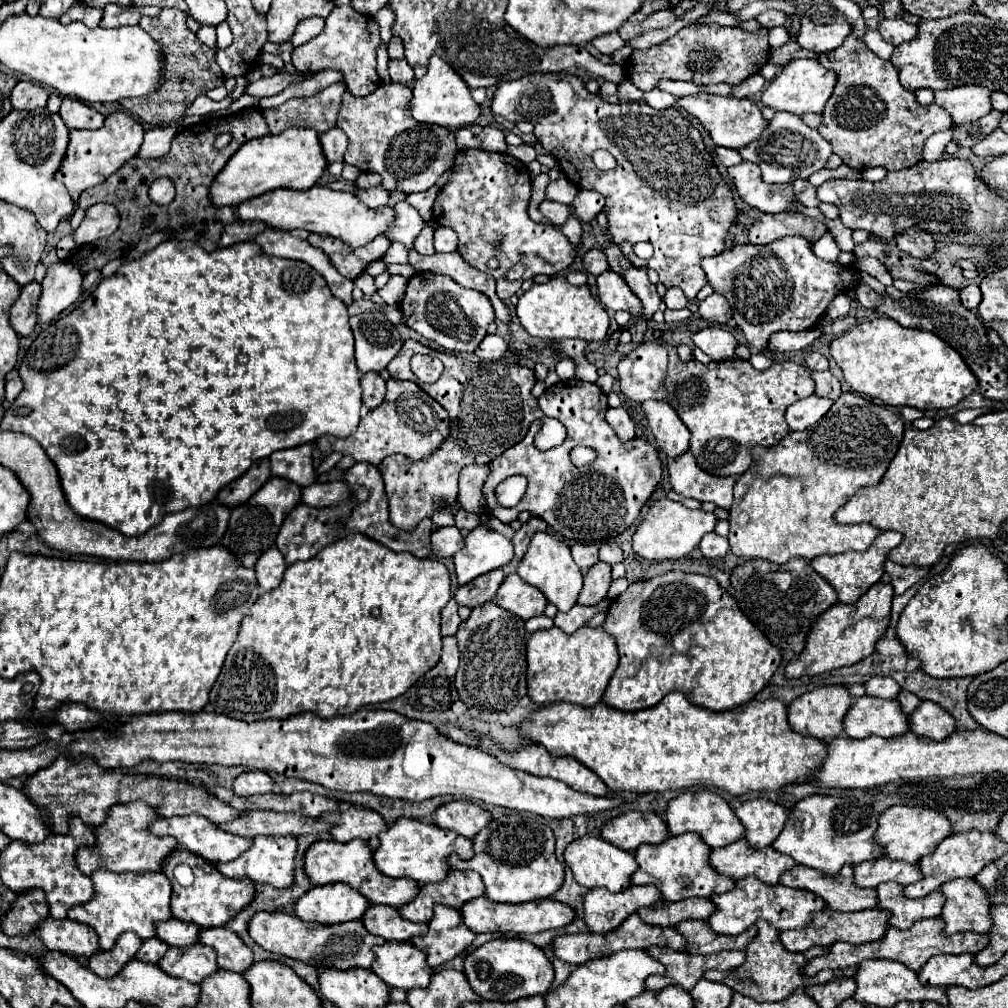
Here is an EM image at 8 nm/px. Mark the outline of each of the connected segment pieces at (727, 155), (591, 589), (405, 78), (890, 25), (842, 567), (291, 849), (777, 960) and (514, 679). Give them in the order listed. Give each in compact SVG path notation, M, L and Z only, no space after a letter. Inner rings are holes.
M717 146L717 148L715 148L715 154L717 154L717 158L719 158L725 166L733 166L733 164L737 164L737 162L743 160L737 150L729 150L729 148L719 148L719 146Z
M597 562L593 568L589 568L583 576L583 590L579 594L579 604L583 606L591 606L591 604L599 604L605 596L607 590L611 586L611 566L605 562Z
M403 58L401 60L389 60L389 76L393 82L411 84L413 82L413 68Z
M883 18L877 24L877 30L881 32L885 42L895 44L895 46L899 46L901 42L911 40L917 34L917 26L901 20L901 18Z
M881 532L865 552L843 552L837 556L817 556L811 560L811 568L835 588L839 602L851 604L851 602L857 602L875 582L879 582L879 578L883 576L883 562L887 560L887 554L901 540L903 536L899 532Z
M255 836L253 846L231 862L217 862L217 870L229 878L249 876L253 882L271 884L275 888L289 888L293 884L293 858L297 852L295 836Z
M757 920L757 938L749 942L749 946L745 948L745 962L739 968L731 968L727 972L705 972L705 978L711 982L723 982L727 984L733 992L739 992L743 996L749 996L757 1002L779 1002L785 1000L793 990L805 986L805 976L801 974L801 966L805 962L809 962L815 956L821 956L827 952L827 948L809 948L805 952L793 954L787 952L781 942L779 942L779 932L765 920ZM757 982L757 984L755 984Z
M485 602L471 610L471 616L459 624L457 642L461 652L461 664L457 670L455 686L459 698L467 708L481 710L507 710L513 708L525 694L525 622L515 614L503 610L495 602Z

